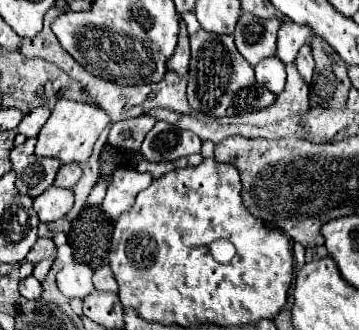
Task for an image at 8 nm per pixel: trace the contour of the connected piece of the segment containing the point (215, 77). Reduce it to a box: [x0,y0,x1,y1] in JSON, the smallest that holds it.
[188,29,276,117]

